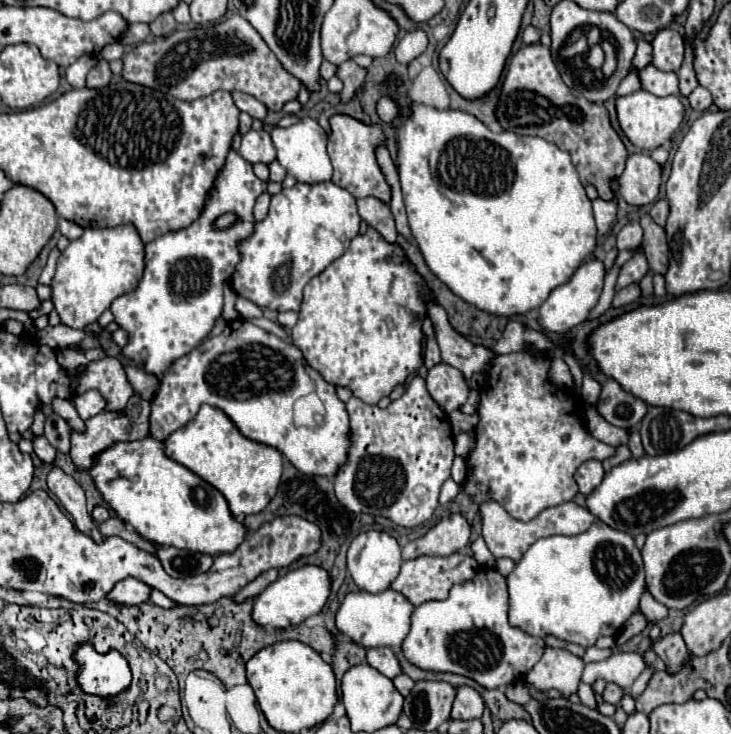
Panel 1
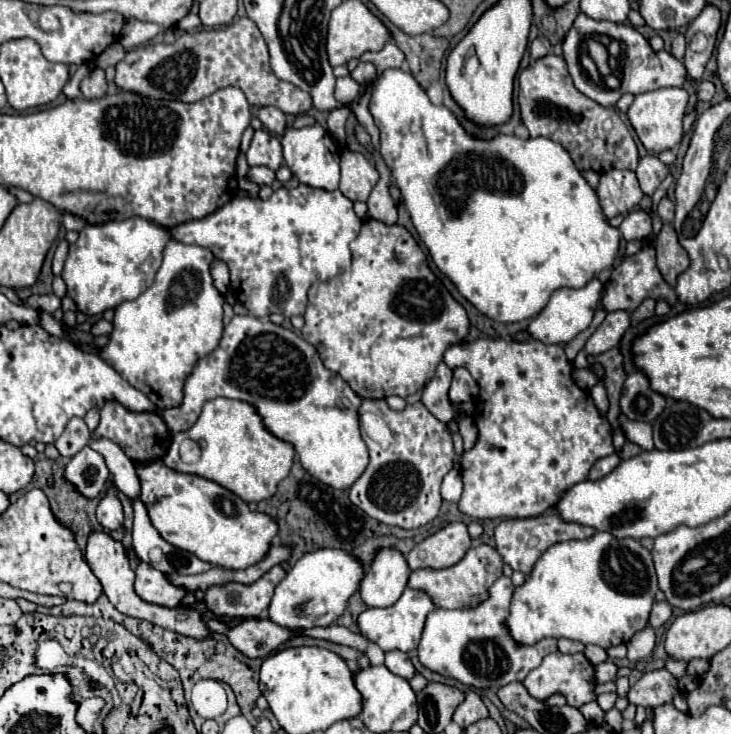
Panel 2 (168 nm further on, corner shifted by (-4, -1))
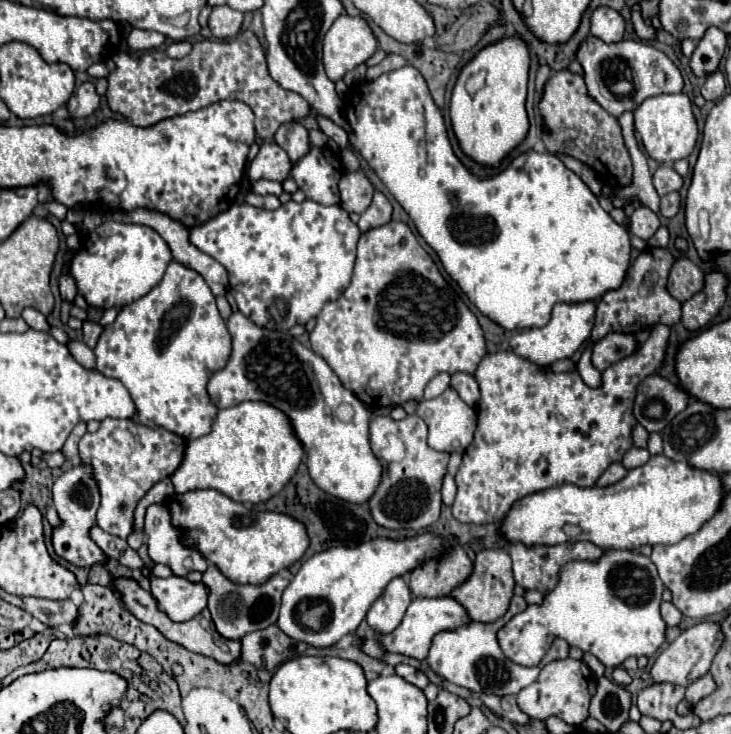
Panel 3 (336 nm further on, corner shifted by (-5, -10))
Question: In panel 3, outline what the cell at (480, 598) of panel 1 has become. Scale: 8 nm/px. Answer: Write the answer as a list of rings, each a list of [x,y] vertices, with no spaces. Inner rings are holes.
[[[514,596],[512,602],[510,602],[508,612],[506,612],[500,620],[496,620],[496,622],[492,622],[492,624],[470,622],[470,624],[466,624],[466,626],[460,626],[460,628],[454,630],[454,632],[440,632],[440,634],[436,634],[436,638],[432,640],[430,654],[428,654],[428,658],[426,658],[428,666],[430,666],[436,674],[444,676],[448,682],[458,684],[458,686],[464,686],[464,688],[468,688],[468,690],[472,690],[472,692],[484,692],[484,694],[496,694],[496,696],[506,696],[506,694],[514,694],[514,696],[516,696],[522,688],[530,686],[530,684],[538,678],[540,670],[542,670],[546,664],[554,662],[554,660],[564,660],[564,658],[568,658],[568,650],[570,650],[570,646],[568,646],[566,640],[556,638],[556,640],[552,642],[552,648],[550,648],[548,654],[544,656],[542,664],[538,664],[538,666],[524,668],[524,666],[518,666],[518,664],[514,664],[512,660],[508,660],[508,658],[500,652],[496,632],[498,632],[504,624],[508,624],[508,622],[512,620],[512,616],[524,612],[526,606],[528,606],[528,604],[526,604],[526,600],[524,600],[522,596]]]

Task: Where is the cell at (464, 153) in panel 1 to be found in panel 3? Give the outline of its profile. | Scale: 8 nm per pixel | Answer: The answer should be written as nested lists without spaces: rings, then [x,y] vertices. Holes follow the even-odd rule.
[[[406,64],[406,66],[398,68],[398,70],[392,70],[392,72],[386,72],[386,74],[378,76],[376,80],[366,80],[366,82],[360,82],[360,84],[352,86],[346,92],[346,98],[344,98],[344,118],[350,124],[350,144],[352,144],[352,148],[362,154],[362,158],[370,164],[370,168],[376,172],[376,176],[384,182],[384,186],[390,190],[390,194],[410,214],[410,218],[414,220],[414,224],[416,224],[418,232],[422,234],[422,238],[436,250],[436,254],[438,254],[444,270],[448,272],[448,276],[454,282],[458,282],[458,286],[468,294],[472,304],[484,316],[488,316],[492,322],[500,324],[502,328],[506,328],[506,330],[516,330],[516,328],[526,330],[526,328],[546,326],[548,320],[550,320],[550,312],[552,312],[554,304],[558,304],[558,302],[576,304],[576,302],[588,302],[588,300],[596,302],[596,300],[600,300],[600,296],[604,296],[604,292],[610,292],[612,288],[620,288],[620,284],[624,282],[624,276],[626,276],[628,266],[630,266],[630,256],[632,256],[630,234],[628,234],[628,230],[624,226],[616,224],[610,218],[610,214],[600,206],[600,202],[592,194],[592,190],[572,170],[568,170],[558,156],[540,154],[540,152],[534,152],[534,150],[530,150],[528,154],[520,154],[518,158],[512,160],[512,164],[504,172],[500,172],[500,174],[496,174],[492,178],[476,178],[476,176],[472,176],[462,166],[462,162],[454,156],[443,116],[433,101],[430,92],[428,92],[426,80],[422,78],[422,74],[414,66]],[[474,184],[492,184],[492,200],[486,198],[486,190],[480,194],[480,186],[474,186]]]

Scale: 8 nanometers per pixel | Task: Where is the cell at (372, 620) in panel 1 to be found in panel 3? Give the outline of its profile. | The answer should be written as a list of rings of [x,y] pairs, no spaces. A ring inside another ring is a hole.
[[[414,598],[412,604],[408,606],[400,626],[392,634],[382,636],[382,646],[388,652],[398,652],[398,654],[404,654],[404,656],[412,656],[416,660],[424,660],[428,656],[432,638],[438,632],[456,630],[456,628],[466,626],[470,622],[472,620],[468,616],[468,610],[460,602],[456,602],[454,598]]]

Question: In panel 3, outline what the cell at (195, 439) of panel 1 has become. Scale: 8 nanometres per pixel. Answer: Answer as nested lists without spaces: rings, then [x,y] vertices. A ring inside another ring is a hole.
[[[242,402],[218,412],[212,432],[190,440],[182,466],[172,474],[178,494],[214,488],[236,502],[260,504],[278,494],[298,470],[304,446],[298,440],[290,418],[268,402]]]

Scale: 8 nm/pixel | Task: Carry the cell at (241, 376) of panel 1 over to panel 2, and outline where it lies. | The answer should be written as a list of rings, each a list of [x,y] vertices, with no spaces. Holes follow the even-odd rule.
[[[235,315],[231,323],[225,327],[217,349],[201,357],[195,363],[189,377],[185,379],[183,401],[175,407],[157,409],[157,413],[165,421],[167,431],[175,435],[175,433],[191,429],[191,425],[197,421],[201,413],[203,403],[215,397],[239,399],[253,405],[265,429],[277,439],[291,443],[295,447],[295,453],[299,455],[303,469],[311,477],[319,479],[321,483],[327,483],[329,487],[339,487],[339,489],[351,487],[351,483],[355,483],[355,479],[363,473],[363,467],[367,467],[367,447],[361,439],[359,419],[357,419],[361,397],[337,373],[333,373],[333,383],[331,383],[331,371],[323,367],[315,347],[311,347],[295,331],[283,329],[281,325],[275,325],[269,319],[259,319],[251,315],[247,317]]]

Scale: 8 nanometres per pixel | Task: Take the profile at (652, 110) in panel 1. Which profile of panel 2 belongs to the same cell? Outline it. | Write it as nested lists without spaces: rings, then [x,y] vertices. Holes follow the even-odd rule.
[[[675,87],[635,95],[635,101],[631,103],[631,107],[627,111],[627,117],[633,125],[639,141],[643,143],[643,147],[647,151],[661,153],[665,149],[675,147],[681,141],[681,135],[683,135],[681,123],[683,123],[683,117],[685,117],[687,101],[689,101],[687,91],[685,89],[675,89]]]

